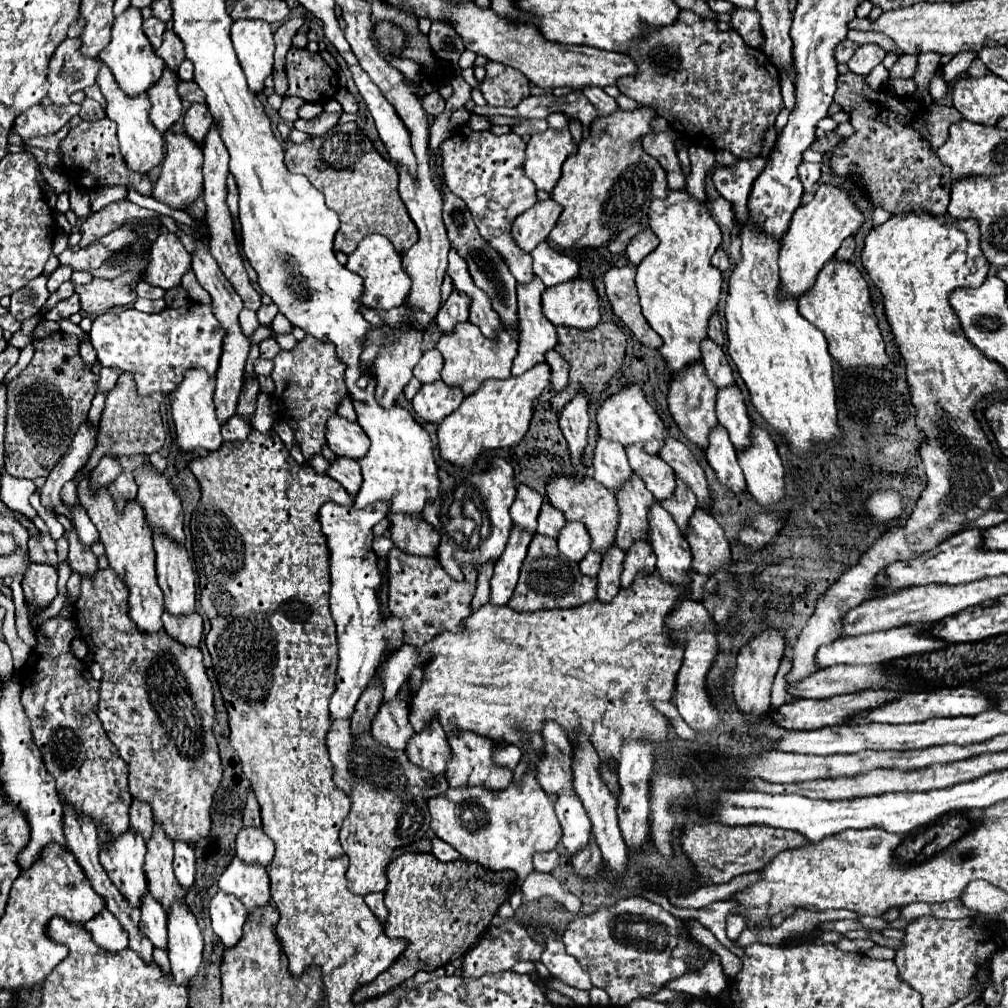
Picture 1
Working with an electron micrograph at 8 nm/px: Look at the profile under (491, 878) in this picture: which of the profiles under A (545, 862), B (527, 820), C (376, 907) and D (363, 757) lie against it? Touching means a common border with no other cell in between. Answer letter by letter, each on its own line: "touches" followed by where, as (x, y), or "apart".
A: apart
B: touches (484, 866)
C: touches (384, 906)
D: touches (387, 875)

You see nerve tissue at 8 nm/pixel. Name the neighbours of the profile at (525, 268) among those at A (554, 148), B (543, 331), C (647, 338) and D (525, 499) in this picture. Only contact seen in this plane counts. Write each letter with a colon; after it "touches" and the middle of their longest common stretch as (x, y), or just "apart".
A: touches (523, 169)
B: touches (526, 282)
C: apart
D: apart

